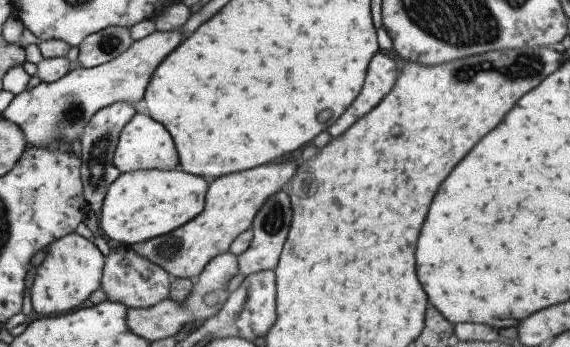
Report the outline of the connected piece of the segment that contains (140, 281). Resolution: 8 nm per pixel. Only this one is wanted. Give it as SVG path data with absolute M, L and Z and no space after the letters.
M114 246L104 255L99 288L106 294L106 301L123 304L125 307L146 308L168 298L169 274L148 259L137 254L132 247Z

